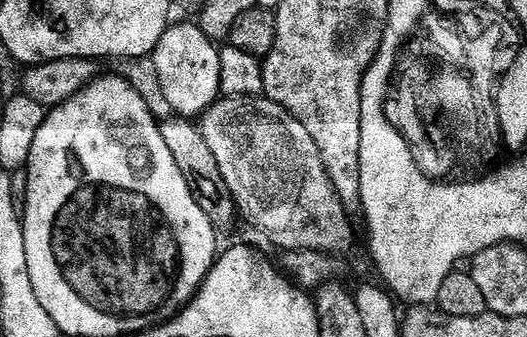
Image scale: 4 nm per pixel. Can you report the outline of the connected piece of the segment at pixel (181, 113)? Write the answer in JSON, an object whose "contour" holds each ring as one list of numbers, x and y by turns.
{"contour":[[171,24,164,31,160,43,154,48,152,62,154,73,158,76,158,89,171,109,171,114,182,119,198,119,219,100,220,87,220,55,219,46,204,35,201,24]]}

